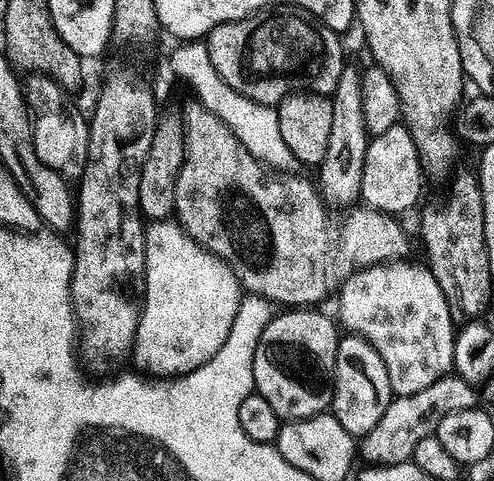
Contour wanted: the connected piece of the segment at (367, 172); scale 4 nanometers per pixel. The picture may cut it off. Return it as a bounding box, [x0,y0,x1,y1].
[362,124,424,216]

